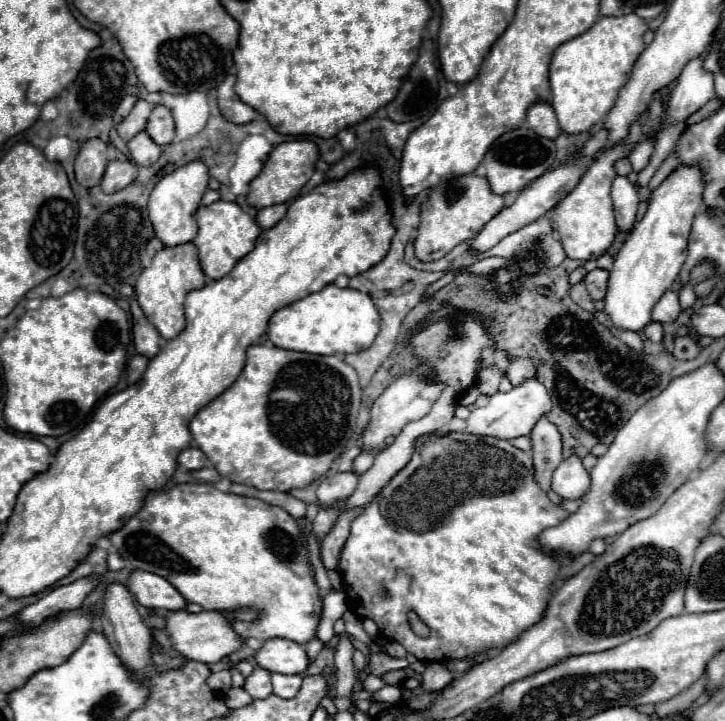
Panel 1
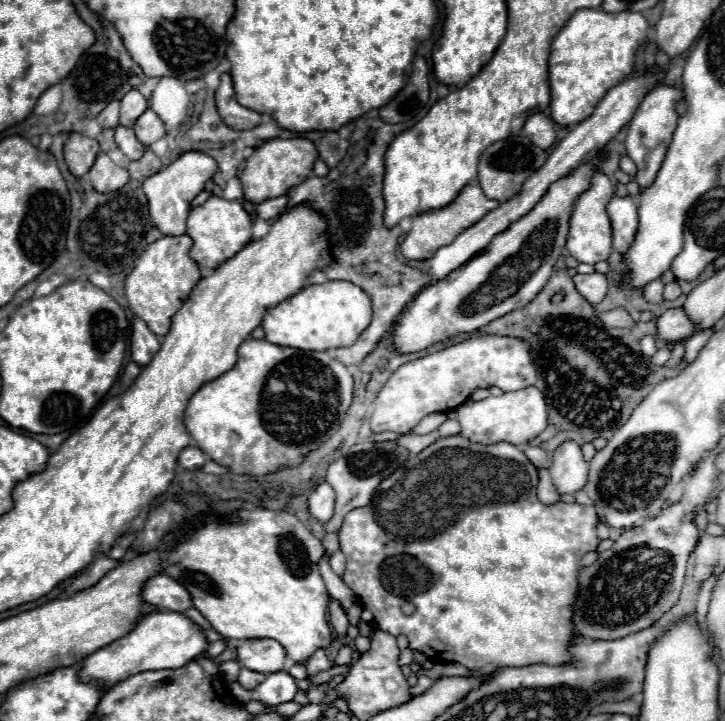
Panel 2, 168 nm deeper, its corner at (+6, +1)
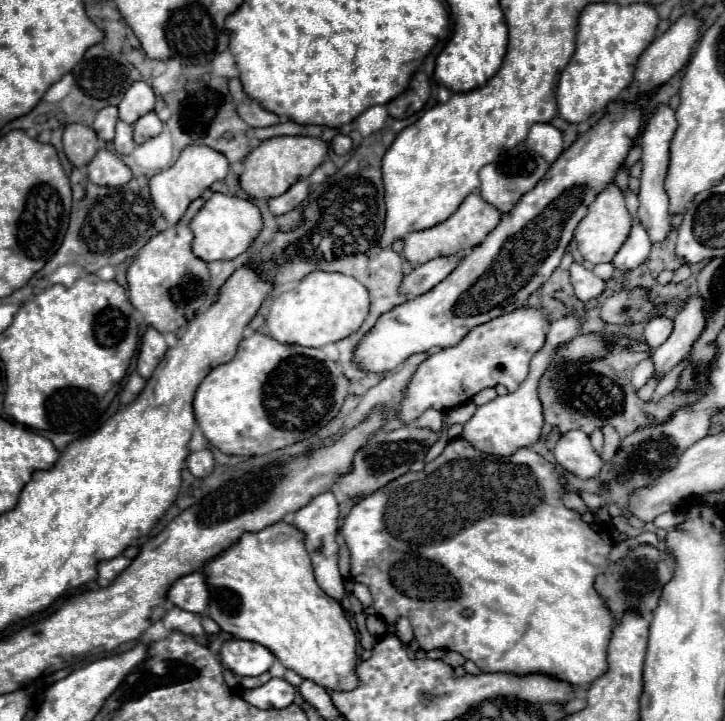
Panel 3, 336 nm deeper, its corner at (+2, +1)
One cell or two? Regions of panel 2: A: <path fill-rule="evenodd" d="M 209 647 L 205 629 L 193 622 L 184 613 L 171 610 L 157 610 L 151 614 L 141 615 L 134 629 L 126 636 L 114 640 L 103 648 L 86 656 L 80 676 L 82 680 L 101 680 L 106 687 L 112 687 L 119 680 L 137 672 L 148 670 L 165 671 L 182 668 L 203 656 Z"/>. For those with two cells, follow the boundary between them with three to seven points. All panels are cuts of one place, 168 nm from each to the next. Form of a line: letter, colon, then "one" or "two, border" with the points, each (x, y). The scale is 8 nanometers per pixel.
A: one

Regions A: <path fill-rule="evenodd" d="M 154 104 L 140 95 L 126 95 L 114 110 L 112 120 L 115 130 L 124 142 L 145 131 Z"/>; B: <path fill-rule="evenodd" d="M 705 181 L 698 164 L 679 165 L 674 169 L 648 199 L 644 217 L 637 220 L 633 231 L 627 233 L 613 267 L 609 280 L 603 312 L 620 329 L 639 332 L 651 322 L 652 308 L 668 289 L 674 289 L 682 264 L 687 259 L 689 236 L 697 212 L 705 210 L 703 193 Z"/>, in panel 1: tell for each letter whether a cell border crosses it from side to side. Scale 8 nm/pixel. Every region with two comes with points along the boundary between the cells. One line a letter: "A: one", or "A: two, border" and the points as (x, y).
A: two, border (140, 96), (134, 102), (127, 115), (115, 124)
B: one

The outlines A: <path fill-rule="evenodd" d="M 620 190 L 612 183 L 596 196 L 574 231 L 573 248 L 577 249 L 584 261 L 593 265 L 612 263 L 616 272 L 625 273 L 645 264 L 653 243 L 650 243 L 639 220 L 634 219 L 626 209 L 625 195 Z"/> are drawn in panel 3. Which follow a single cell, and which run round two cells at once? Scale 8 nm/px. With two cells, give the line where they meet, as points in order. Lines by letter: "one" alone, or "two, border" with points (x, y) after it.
A: two, border (634, 219), (631, 230), (611, 258), (611, 262)

